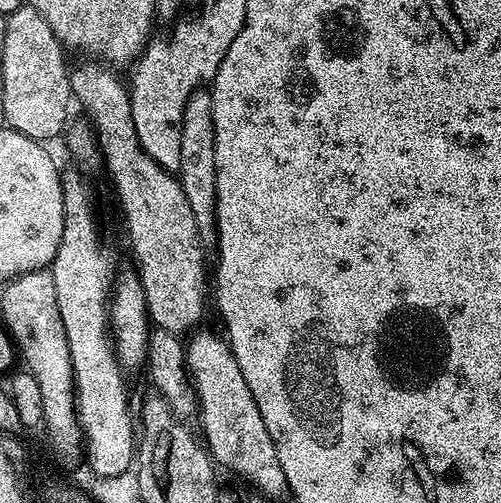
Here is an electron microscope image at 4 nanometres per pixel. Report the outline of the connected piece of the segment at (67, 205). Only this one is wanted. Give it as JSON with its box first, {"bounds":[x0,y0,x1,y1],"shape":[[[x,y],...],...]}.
{"bounds":[49,172,137,477],"shape":[[[67,172],[62,174],[62,178],[65,231],[61,231],[61,243],[49,268],[53,275],[53,291],[57,291],[57,311],[61,311],[61,323],[65,323],[65,339],[69,339],[69,355],[75,372],[75,410],[79,413],[79,425],[85,438],[85,462],[96,477],[120,475],[130,470],[136,460],[137,427],[133,422],[133,405],[131,409],[127,402],[127,381],[123,378],[125,370],[115,355],[109,328],[109,298],[117,276],[115,257],[103,246],[95,209],[87,205],[91,193],[87,190],[86,179],[79,173]]]}

